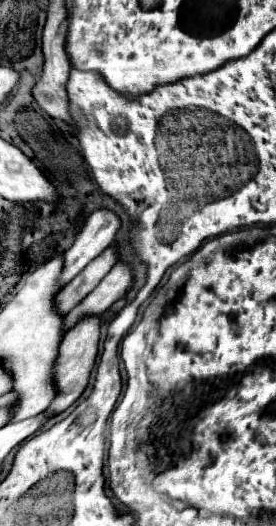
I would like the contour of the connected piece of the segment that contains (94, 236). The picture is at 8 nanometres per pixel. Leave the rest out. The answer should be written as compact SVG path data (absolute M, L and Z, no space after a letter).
M96 210L78 232L74 244L64 252L64 266L60 286L66 286L80 270L86 268L98 254L102 254L114 240L120 228L120 218L108 210Z

